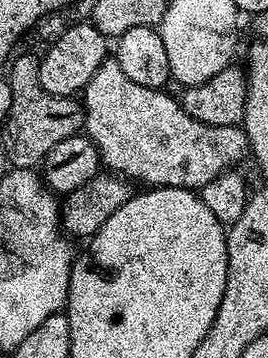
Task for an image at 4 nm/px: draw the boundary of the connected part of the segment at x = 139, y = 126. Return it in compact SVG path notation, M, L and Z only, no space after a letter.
M108 57L92 73L92 81L88 81L84 92L84 110L86 121L84 133L98 150L101 166L107 172L121 175L135 184L152 187L183 187L197 192L208 181L216 181L225 171L233 171L239 166L242 158L247 158L250 142L241 126L204 125L204 121L196 121L196 117L188 117L177 98L169 95L169 90L157 87L136 85L124 69L120 69L117 58Z

